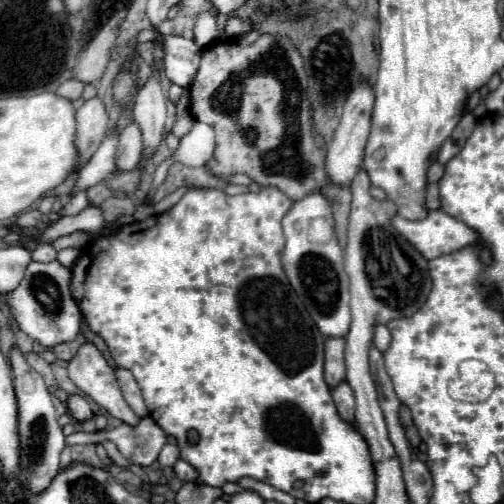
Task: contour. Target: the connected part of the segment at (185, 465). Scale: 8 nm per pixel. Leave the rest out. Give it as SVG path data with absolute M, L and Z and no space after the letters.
M177 460L177 464L173 466L173 470L179 476L179 480L183 480L183 482L191 482L191 480L199 478L197 470L189 462L183 462L183 460Z

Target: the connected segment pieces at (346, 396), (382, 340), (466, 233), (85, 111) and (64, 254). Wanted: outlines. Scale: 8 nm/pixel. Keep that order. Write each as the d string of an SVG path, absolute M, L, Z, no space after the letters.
M347 382L337 384L337 388L331 390L333 402L337 406L337 412L341 418L345 420L353 420L353 410L355 410L355 398L353 398L353 390L349 388Z
M379 324L379 326L373 330L373 344L383 352L383 350L389 346L389 340L391 340L389 330L387 330L383 324Z
M429 210L427 216L421 220L407 220L395 214L393 226L427 260L437 258L441 254L451 254L479 240L475 230L445 214L443 210Z
M99 98L87 100L77 110L77 150L79 150L79 162L81 166L87 164L87 160L93 156L93 152L99 148L109 124L109 112Z
M67 248L67 250L61 250L61 252L57 254L57 260L59 260L61 264L65 264L67 268L71 268L71 266L75 264L77 256L79 256L79 250L77 250L77 248Z

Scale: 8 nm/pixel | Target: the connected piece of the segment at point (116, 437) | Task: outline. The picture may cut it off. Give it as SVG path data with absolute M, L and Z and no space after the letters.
M147 416L141 418L137 426L119 424L111 430L75 432L65 438L67 444L99 444L105 440L111 440L131 464L145 468L157 460L163 444L167 442L167 434L151 416Z

